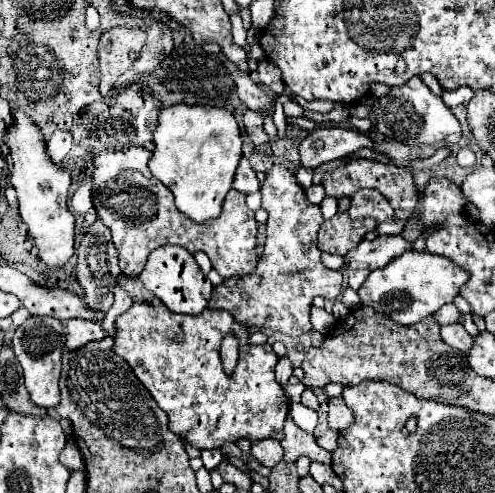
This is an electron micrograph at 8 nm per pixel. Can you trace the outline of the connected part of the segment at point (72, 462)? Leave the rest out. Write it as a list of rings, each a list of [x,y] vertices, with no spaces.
[[[66,444],[66,448],[60,454],[60,462],[70,470],[70,472],[78,472],[84,470],[84,462],[82,462],[82,454],[76,448],[76,444]]]

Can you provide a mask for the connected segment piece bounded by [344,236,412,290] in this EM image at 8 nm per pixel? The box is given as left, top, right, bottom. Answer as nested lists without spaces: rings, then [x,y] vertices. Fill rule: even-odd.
[[[384,236],[376,240],[362,240],[354,250],[344,256],[344,270],[348,274],[348,284],[358,290],[368,272],[386,266],[392,258],[400,256],[404,250],[412,250],[400,236]]]

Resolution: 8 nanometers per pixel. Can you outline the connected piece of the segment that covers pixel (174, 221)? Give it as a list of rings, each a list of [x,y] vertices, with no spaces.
[[[142,146],[96,152],[94,156],[94,206],[98,218],[112,232],[112,242],[120,256],[120,270],[130,276],[140,274],[152,250],[164,244],[176,244],[192,254],[198,250],[206,252],[222,278],[252,274],[258,260],[254,250],[258,224],[254,212],[246,206],[246,195],[230,190],[224,198],[222,214],[204,224],[196,224],[176,210],[172,192],[152,176],[148,170],[150,156],[152,152]]]

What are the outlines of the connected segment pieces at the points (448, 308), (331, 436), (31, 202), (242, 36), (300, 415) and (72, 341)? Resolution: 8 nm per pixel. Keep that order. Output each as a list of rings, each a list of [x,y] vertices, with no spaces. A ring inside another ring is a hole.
[[[444,304],[444,306],[436,312],[436,320],[438,320],[440,324],[450,324],[450,322],[456,322],[460,316],[462,316],[462,312],[460,312],[454,304]]]
[[[328,430],[328,432],[318,440],[318,444],[320,444],[324,450],[334,452],[334,450],[336,450],[336,444],[338,444],[338,434],[332,432],[332,430]]]
[[[14,112],[12,130],[4,136],[6,146],[12,156],[10,182],[18,192],[18,210],[22,220],[28,224],[28,234],[34,238],[40,260],[48,268],[60,268],[74,254],[74,216],[68,212],[66,198],[70,188],[70,172],[62,166],[56,166],[48,156],[42,142],[40,130],[34,126],[32,118],[24,112]]]
[[[233,14],[230,16],[230,20],[234,42],[241,45],[246,50],[248,56],[251,47],[246,42],[247,30],[243,27],[242,19],[238,14]]]
[[[290,404],[290,414],[304,432],[312,432],[316,428],[316,412],[312,408],[304,404]]]
[[[72,318],[66,322],[66,348],[76,350],[92,340],[104,338],[106,332],[102,330],[100,324],[92,320],[82,320],[82,318]]]

